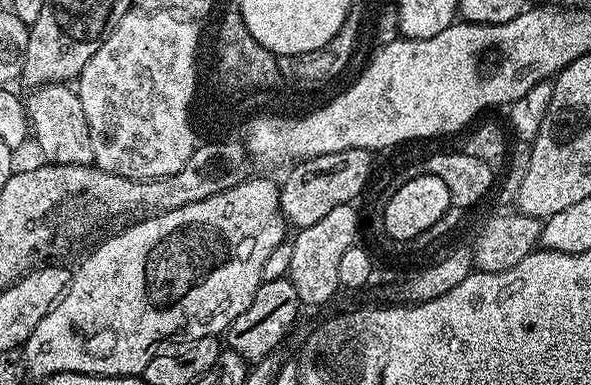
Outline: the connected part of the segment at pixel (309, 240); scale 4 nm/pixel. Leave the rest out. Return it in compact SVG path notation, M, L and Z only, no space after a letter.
M352 203L334 207L326 211L326 215L318 219L318 223L299 230L295 234L297 237L291 238L292 254L287 278L291 281L294 291L298 291L305 306L324 305L336 292L341 292L338 266L342 259L342 251L346 251L358 241L356 232L360 229L360 217L356 214L356 207Z

